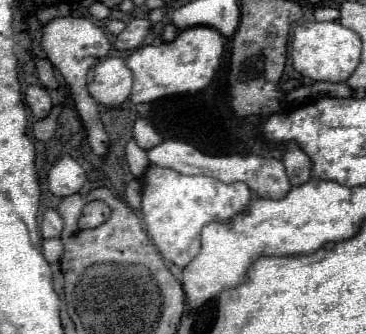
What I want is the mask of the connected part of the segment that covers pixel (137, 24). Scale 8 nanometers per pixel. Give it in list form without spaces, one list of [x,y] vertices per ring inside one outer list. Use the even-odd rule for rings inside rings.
[[[133,19],[133,21],[125,27],[125,31],[115,37],[117,49],[125,51],[125,49],[135,49],[135,47],[139,47],[139,45],[143,43],[145,35],[151,31],[151,27],[153,27],[153,23],[151,23],[149,19]]]

